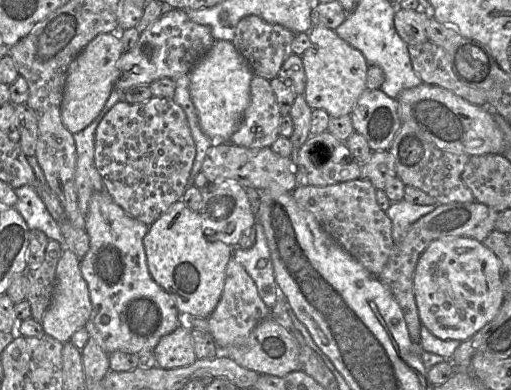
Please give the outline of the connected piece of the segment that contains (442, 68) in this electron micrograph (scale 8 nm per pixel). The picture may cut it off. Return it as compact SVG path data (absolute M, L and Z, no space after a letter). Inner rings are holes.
M427 40L409 44L408 52L413 70L423 83L446 88L471 104L487 107L487 98L482 92L456 77L449 55L442 47Z

